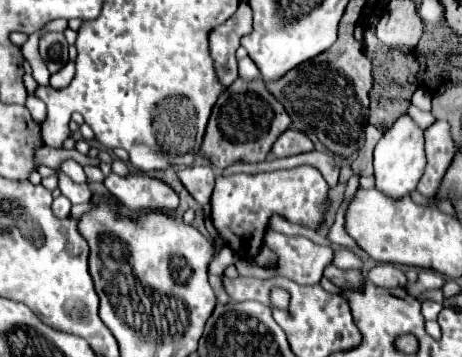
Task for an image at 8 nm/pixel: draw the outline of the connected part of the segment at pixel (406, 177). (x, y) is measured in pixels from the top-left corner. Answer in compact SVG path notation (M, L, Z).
M409 114L397 118L397 122L385 130L385 136L375 146L375 178L377 190L393 198L407 196L417 188L417 182L425 168L425 150L423 150L423 130L413 122Z

